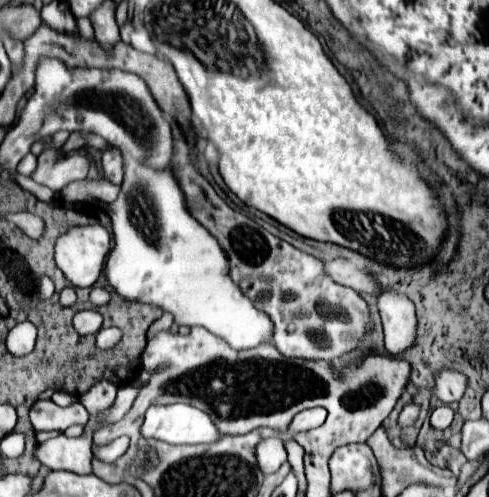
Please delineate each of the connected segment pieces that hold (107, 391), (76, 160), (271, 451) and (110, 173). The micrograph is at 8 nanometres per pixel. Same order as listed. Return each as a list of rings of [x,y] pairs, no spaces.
[[[99,380],[93,384],[83,396],[81,396],[81,406],[87,410],[87,414],[97,414],[101,408],[109,408],[115,402],[117,386],[109,380]]]
[[[49,148],[39,156],[37,168],[31,178],[39,184],[49,186],[53,192],[59,192],[69,182],[85,180],[87,172],[89,172],[89,162],[83,154],[69,154],[59,158],[59,150]]]
[[[269,438],[269,440],[261,440],[255,446],[255,458],[257,458],[257,466],[261,468],[261,472],[269,476],[277,472],[279,466],[287,460],[287,452],[279,438]]]
[[[105,148],[101,150],[101,166],[103,166],[103,176],[111,180],[113,184],[121,184],[123,180],[123,160],[119,148]]]

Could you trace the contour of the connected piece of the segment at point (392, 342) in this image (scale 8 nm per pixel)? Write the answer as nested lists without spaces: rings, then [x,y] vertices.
[[[383,290],[377,300],[385,334],[385,350],[389,356],[401,356],[413,348],[417,340],[415,306],[409,298],[399,296],[393,290]]]

